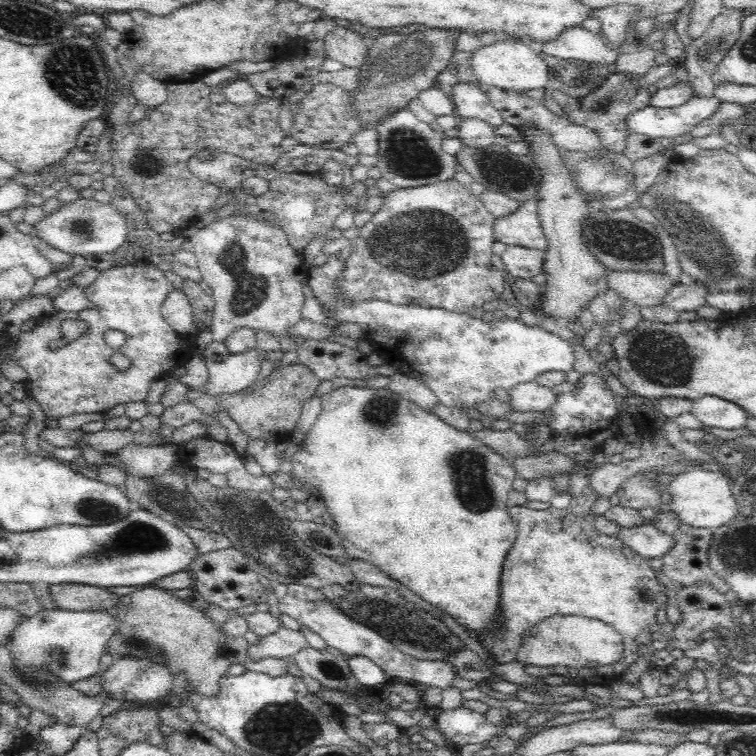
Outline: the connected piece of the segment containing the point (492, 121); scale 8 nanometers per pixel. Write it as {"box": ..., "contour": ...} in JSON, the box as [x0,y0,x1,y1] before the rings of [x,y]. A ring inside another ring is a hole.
{"box":[450,82,503,128],"contour":[[[456,82],[450,98],[458,119],[480,118],[494,128],[503,124],[502,114],[494,108],[479,83]]]}

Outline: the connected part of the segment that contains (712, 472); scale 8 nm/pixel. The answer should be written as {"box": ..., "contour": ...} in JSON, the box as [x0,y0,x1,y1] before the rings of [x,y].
{"box":[666,467,740,528],"contour":[[[689,467],[679,472],[666,489],[671,494],[671,513],[678,516],[681,523],[691,527],[716,528],[729,524],[740,515],[739,504],[734,499],[730,481],[724,477],[723,470]]]}

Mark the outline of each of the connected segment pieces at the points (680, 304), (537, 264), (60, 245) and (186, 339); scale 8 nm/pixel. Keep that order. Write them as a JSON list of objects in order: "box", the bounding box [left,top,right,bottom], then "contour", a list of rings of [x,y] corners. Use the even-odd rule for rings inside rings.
[{"box":[663,280,712,312],"contour":[[[697,280],[689,285],[678,283],[666,293],[663,304],[677,310],[677,312],[696,311],[699,306],[706,304],[705,300],[708,293],[711,292],[712,290]]]},{"box":[501,245,544,282],"contour":[[[507,245],[501,258],[505,264],[505,274],[516,282],[521,279],[531,279],[532,276],[542,272],[544,262],[544,250],[528,248],[518,245]]]},{"box":[32,197,127,256],"contour":[[[83,197],[74,202],[66,202],[52,214],[44,215],[33,228],[32,234],[44,240],[50,248],[62,250],[73,256],[114,252],[124,243],[127,236],[125,218],[112,202],[104,203]]]},{"box":[11,262,197,419],"contour":[[[150,262],[139,265],[112,266],[112,268],[100,271],[98,278],[88,288],[85,288],[86,299],[93,304],[92,307],[84,308],[80,312],[52,312],[52,316],[46,322],[18,335],[16,338],[18,346],[14,348],[11,360],[26,371],[27,377],[23,385],[39,402],[45,416],[60,419],[70,414],[102,413],[120,402],[142,401],[146,399],[150,384],[154,380],[166,378],[175,367],[184,366],[196,352],[197,345],[195,338],[176,333],[174,328],[164,320],[161,313],[162,303],[171,290],[171,284],[164,272]],[[76,318],[88,323],[90,332],[77,338],[74,342],[64,342],[61,334],[62,320]],[[107,330],[122,331],[126,335],[125,344],[117,349],[106,345],[103,338]],[[114,354],[126,355],[132,362],[131,366],[126,370],[117,369],[110,363],[110,358]]]}]

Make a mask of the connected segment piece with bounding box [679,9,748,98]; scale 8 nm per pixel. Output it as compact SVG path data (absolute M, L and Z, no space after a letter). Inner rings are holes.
M725 9L715 16L706 29L703 36L693 39L692 43L685 48L685 55L680 60L680 65L686 68L689 84L693 91L693 98L712 98L715 83L712 76L718 64L727 56L728 50L736 43L740 33L740 20L748 13L745 10Z

